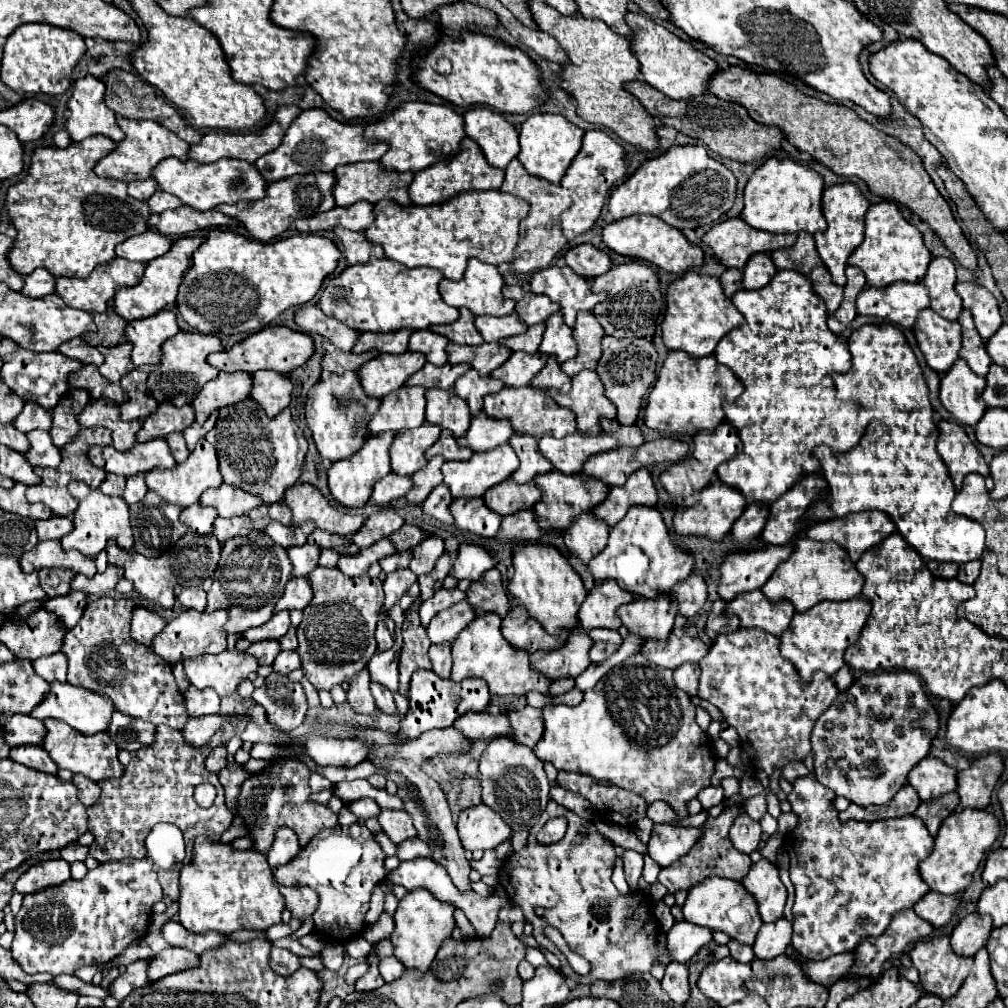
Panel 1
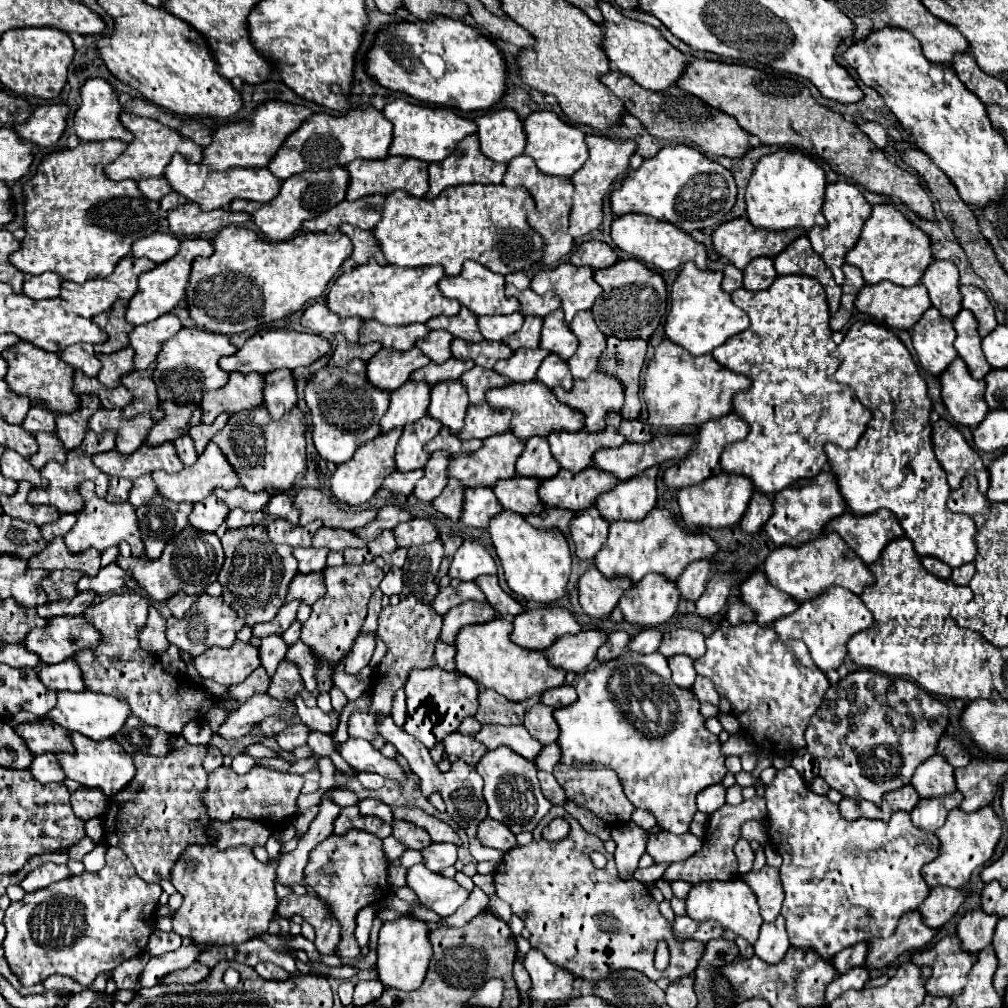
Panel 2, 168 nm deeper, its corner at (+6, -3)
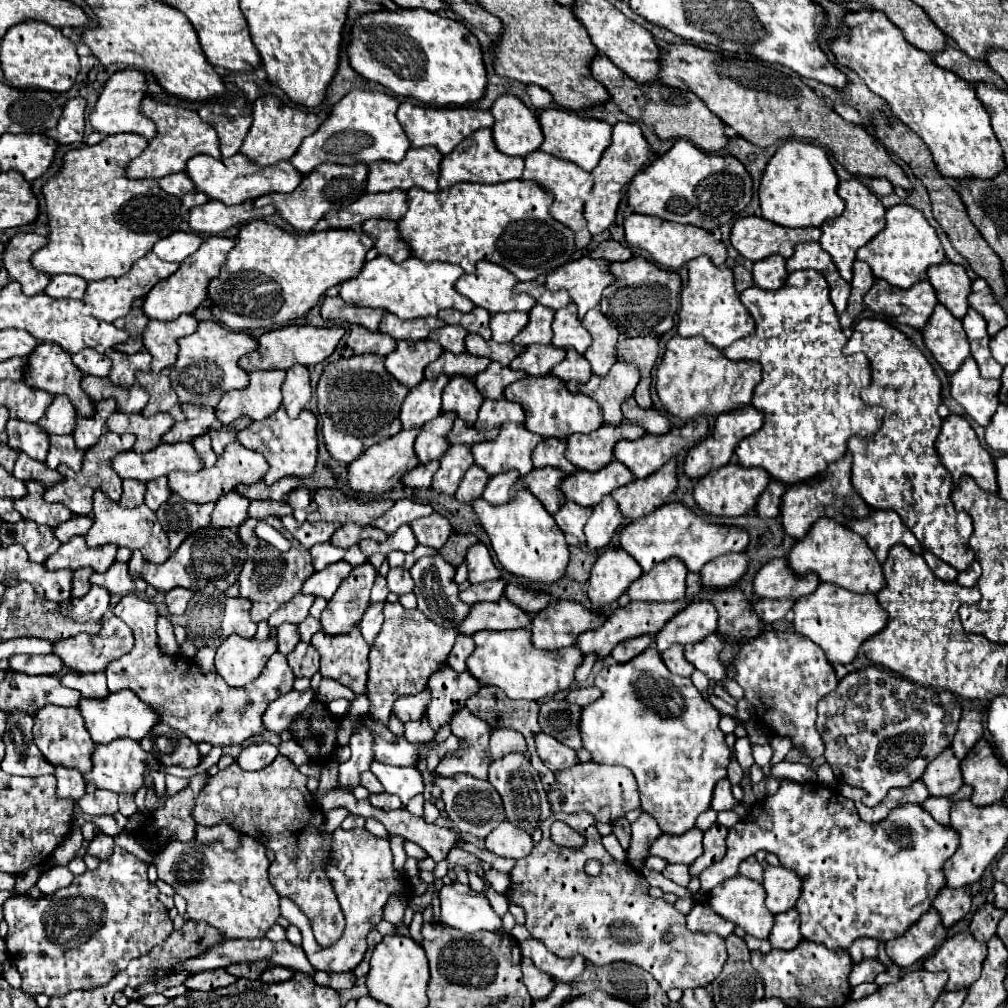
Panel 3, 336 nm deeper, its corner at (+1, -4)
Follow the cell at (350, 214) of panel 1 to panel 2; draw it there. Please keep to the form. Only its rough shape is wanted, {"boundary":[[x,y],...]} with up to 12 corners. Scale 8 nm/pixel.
{"boundary":[[385,196],[343,200],[303,224],[327,232],[347,222],[373,230],[381,220]]}

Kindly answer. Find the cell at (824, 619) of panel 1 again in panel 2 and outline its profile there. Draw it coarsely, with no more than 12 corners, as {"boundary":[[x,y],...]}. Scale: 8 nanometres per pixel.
{"boundary":[[829,588],[777,620],[823,672],[843,664],[847,640],[871,626],[857,594]]}

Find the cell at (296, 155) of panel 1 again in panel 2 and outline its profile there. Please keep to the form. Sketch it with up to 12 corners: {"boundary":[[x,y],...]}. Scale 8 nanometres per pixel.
{"boundary":[[381,110],[313,114],[267,166],[279,180],[305,170],[385,160]]}

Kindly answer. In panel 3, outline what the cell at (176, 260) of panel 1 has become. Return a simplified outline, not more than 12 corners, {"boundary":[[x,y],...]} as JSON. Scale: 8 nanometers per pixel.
{"boundary":[[204,239],[178,271],[146,293],[158,321],[192,313],[206,299],[234,241]]}

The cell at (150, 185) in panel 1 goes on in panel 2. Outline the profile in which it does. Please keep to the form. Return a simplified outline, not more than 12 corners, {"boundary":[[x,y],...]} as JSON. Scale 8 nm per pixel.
{"boundary":[[147,178],[139,182],[139,190],[149,200],[161,200],[173,192],[169,182]]}

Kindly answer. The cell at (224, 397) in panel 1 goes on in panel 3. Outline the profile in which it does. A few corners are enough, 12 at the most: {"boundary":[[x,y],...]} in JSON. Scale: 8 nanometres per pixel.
{"boundary":[[250,371],[246,389],[224,393],[216,419],[266,419],[280,407],[284,371]]}

